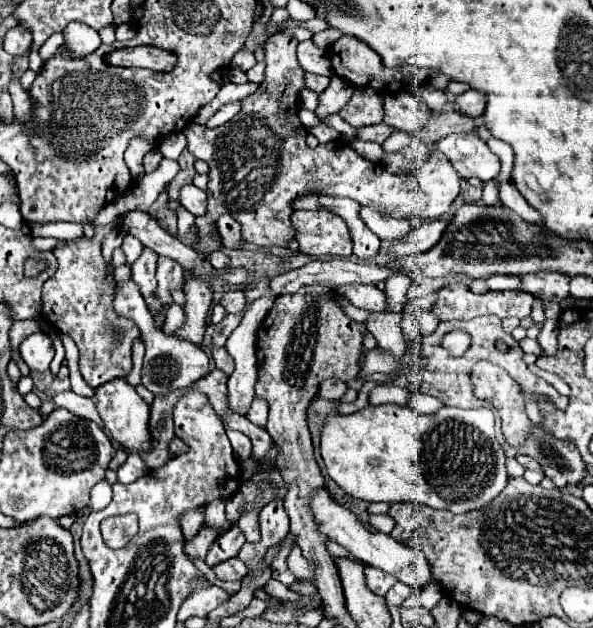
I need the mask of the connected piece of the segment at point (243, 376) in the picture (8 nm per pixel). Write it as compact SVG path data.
M265 291L259 299L255 299L249 309L243 313L243 321L241 325L229 335L227 339L227 345L225 349L229 351L229 355L235 359L235 371L233 375L229 377L229 389L227 389L227 405L233 413L239 413L239 415L245 415L249 411L249 405L251 405L251 399L255 397L255 381L257 381L257 365L255 365L255 333L259 329L259 323L263 321L263 317L269 313L273 301L277 299L277 293L271 293L271 291Z

